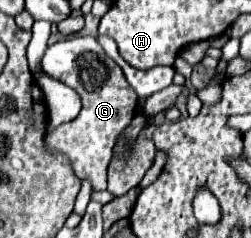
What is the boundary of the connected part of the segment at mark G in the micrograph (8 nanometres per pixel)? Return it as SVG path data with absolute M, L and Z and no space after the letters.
M70 37L50 45L42 57L42 65L48 69L48 73L52 73L52 77L64 81L82 97L80 115L46 135L44 141L48 149L64 153L70 159L74 175L78 179L88 179L92 189L106 189L106 171L112 159L112 147L120 131L134 117L138 105L134 89L128 85L122 69L110 57L106 57L104 51L100 51L94 37Z

